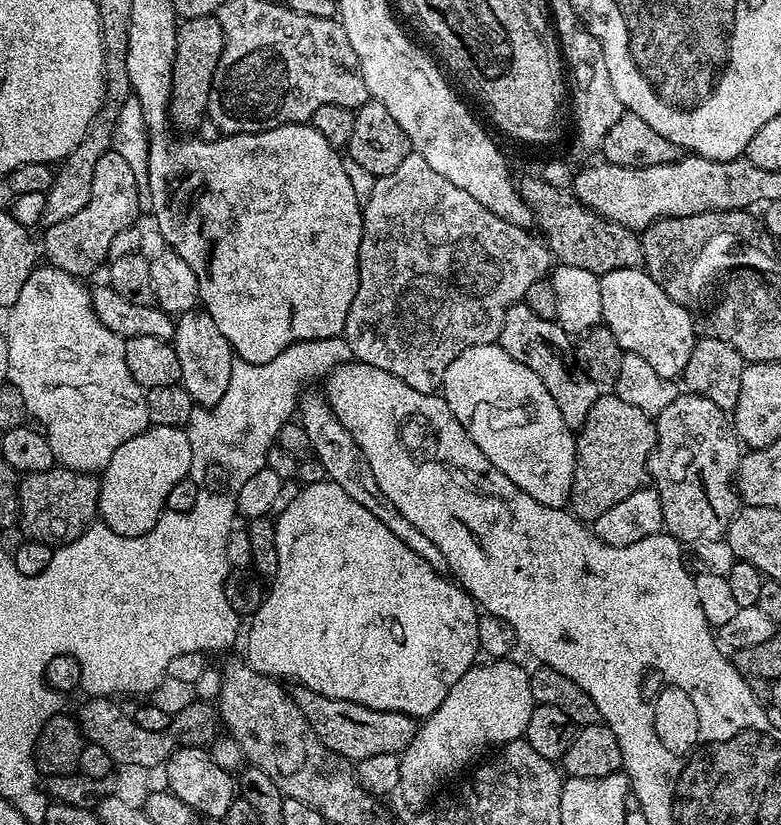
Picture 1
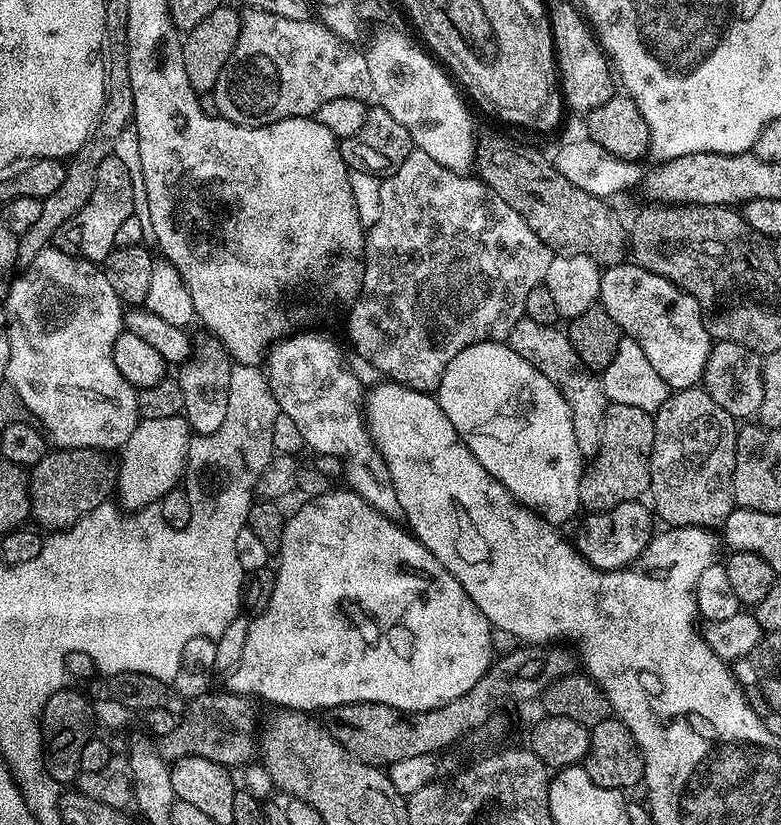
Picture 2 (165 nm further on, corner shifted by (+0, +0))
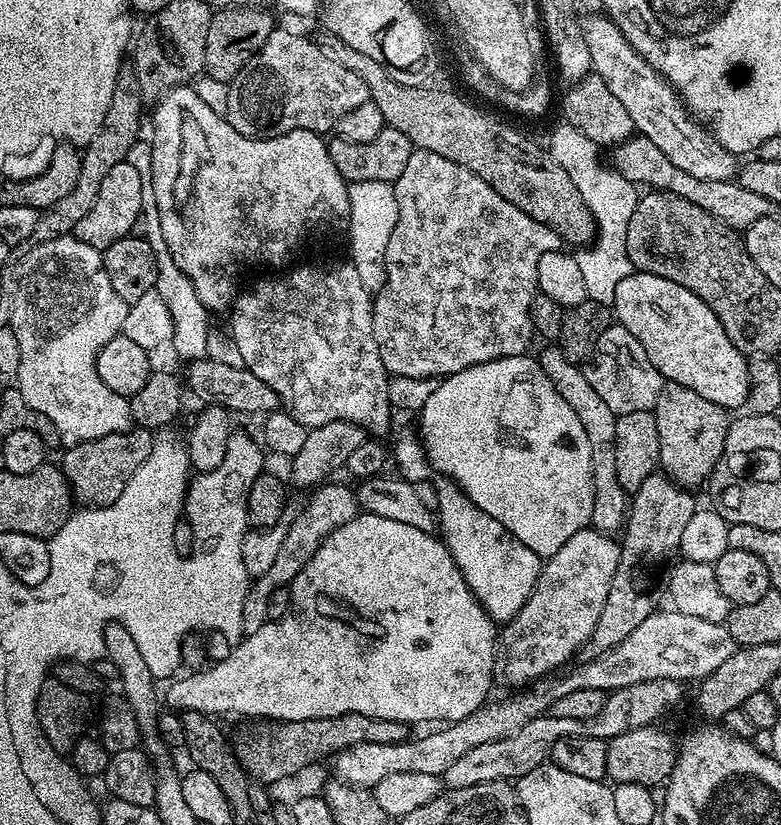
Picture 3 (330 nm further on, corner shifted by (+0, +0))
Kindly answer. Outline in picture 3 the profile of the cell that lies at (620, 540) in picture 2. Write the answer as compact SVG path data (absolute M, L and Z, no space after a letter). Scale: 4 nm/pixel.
M589 526L578 530L562 550L543 561L540 576L522 610L499 629L496 637L492 675L499 687L501 684L508 688L504 690L523 689L555 673L563 660L583 649L596 629L608 587L620 561L620 544L612 540L615 539L609 533Z

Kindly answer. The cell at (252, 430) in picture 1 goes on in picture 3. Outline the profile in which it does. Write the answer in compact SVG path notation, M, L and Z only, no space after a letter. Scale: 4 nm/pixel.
M233 434L226 446L226 458L214 470L193 475L189 487L190 512L196 516L196 526L194 526L194 536L228 536L228 528L240 528L240 532L245 535L250 531L248 522L248 495L254 486L254 482L265 471L264 456L266 452L263 447L252 436L240 436Z

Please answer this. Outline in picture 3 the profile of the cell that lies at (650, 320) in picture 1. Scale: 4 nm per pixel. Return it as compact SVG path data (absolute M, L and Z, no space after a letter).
M633 271L618 283L611 307L618 323L642 342L646 358L667 383L686 386L725 410L747 405L748 356L730 342L722 322L698 294L673 280Z

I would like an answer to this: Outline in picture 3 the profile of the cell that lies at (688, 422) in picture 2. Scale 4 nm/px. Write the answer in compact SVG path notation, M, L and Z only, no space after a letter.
M665 382L658 394L654 415L660 443L659 467L671 474L677 484L696 490L703 480L705 483L711 477L712 469L725 455L730 440L729 413L686 386Z

